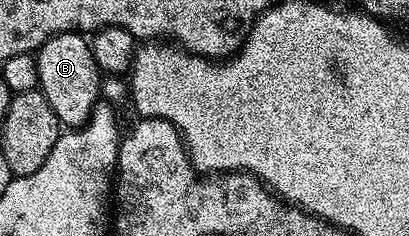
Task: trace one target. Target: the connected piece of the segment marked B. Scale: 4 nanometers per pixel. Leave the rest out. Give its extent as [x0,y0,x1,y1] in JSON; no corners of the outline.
[35,32,102,130]

